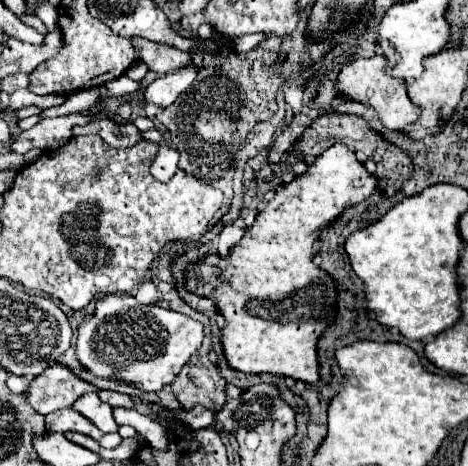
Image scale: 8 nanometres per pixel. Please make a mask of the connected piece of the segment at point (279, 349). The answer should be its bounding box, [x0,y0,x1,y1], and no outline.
[186,144,376,384]

